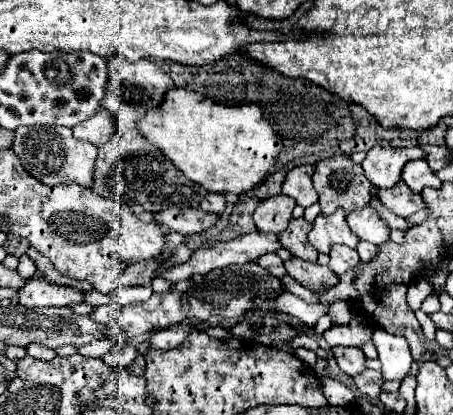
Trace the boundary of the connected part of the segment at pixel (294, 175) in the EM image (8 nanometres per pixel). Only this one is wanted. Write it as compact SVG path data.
M310 164L292 168L282 184L282 194L294 198L296 204L304 208L312 206L314 202L318 202L318 192L312 186L312 174L314 174L314 166Z

